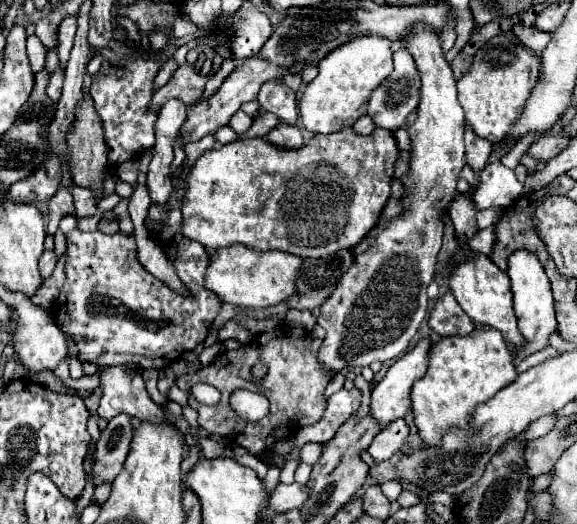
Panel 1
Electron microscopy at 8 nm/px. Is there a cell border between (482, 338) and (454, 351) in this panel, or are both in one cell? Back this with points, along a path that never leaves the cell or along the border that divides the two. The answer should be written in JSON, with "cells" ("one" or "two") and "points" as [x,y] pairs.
{"cells":"one","points":[[459,349]]}

